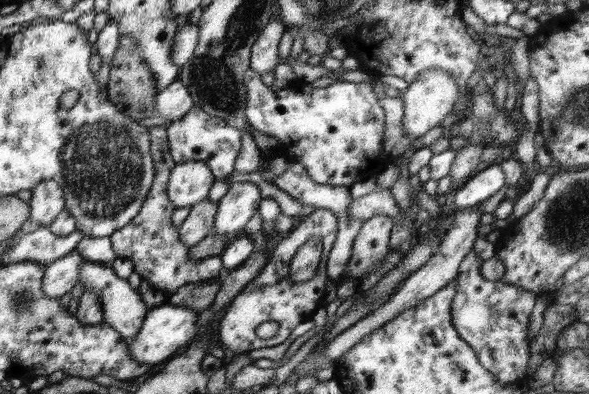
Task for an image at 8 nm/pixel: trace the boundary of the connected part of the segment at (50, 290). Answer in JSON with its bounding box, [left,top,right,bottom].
[43,250,86,298]

